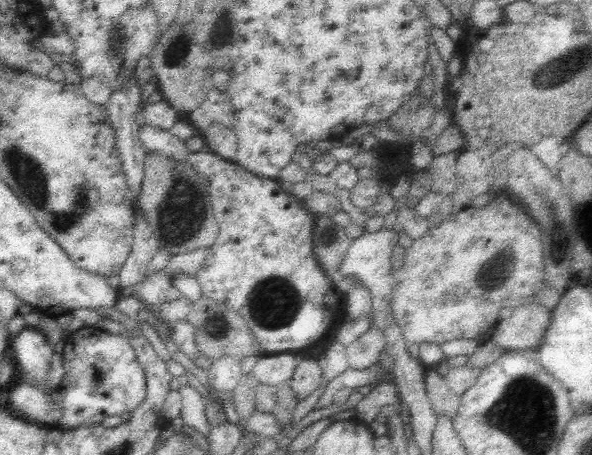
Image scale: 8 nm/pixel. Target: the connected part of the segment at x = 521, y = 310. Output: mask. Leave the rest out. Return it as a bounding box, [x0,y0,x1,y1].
[491,303,551,351]

